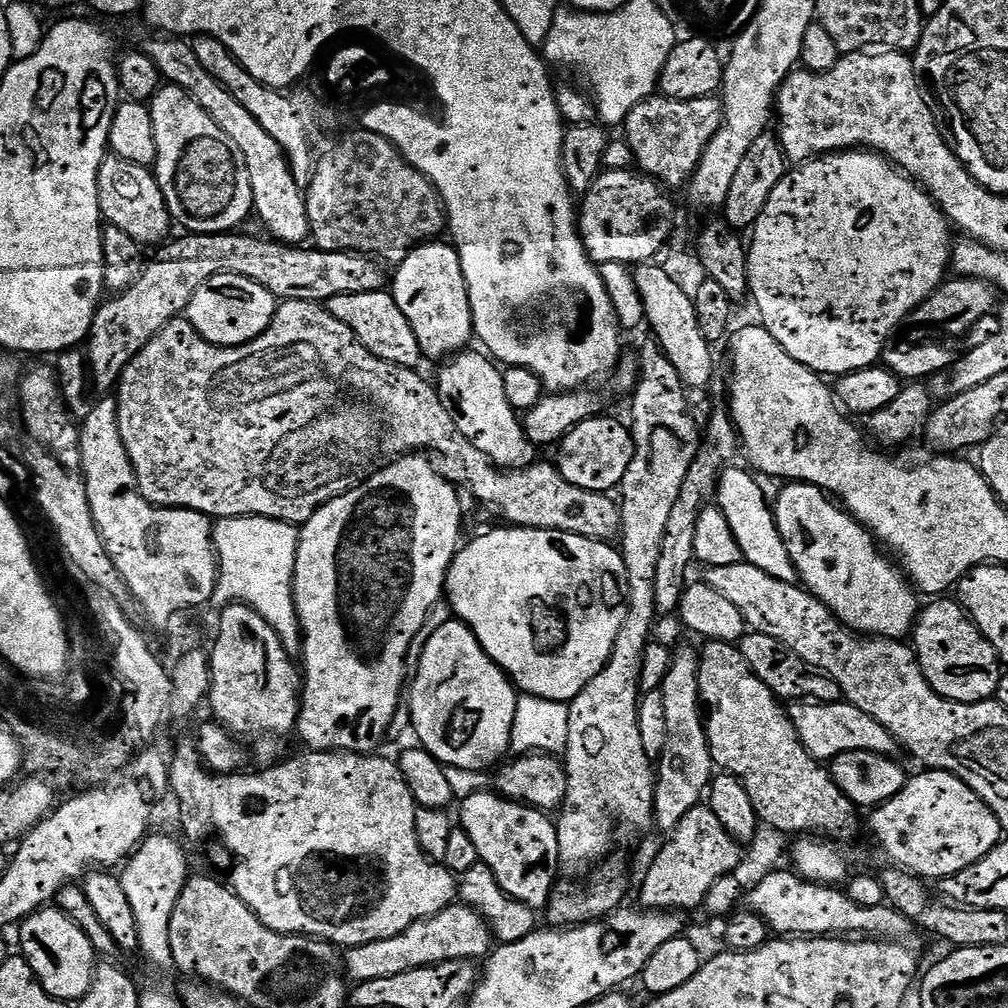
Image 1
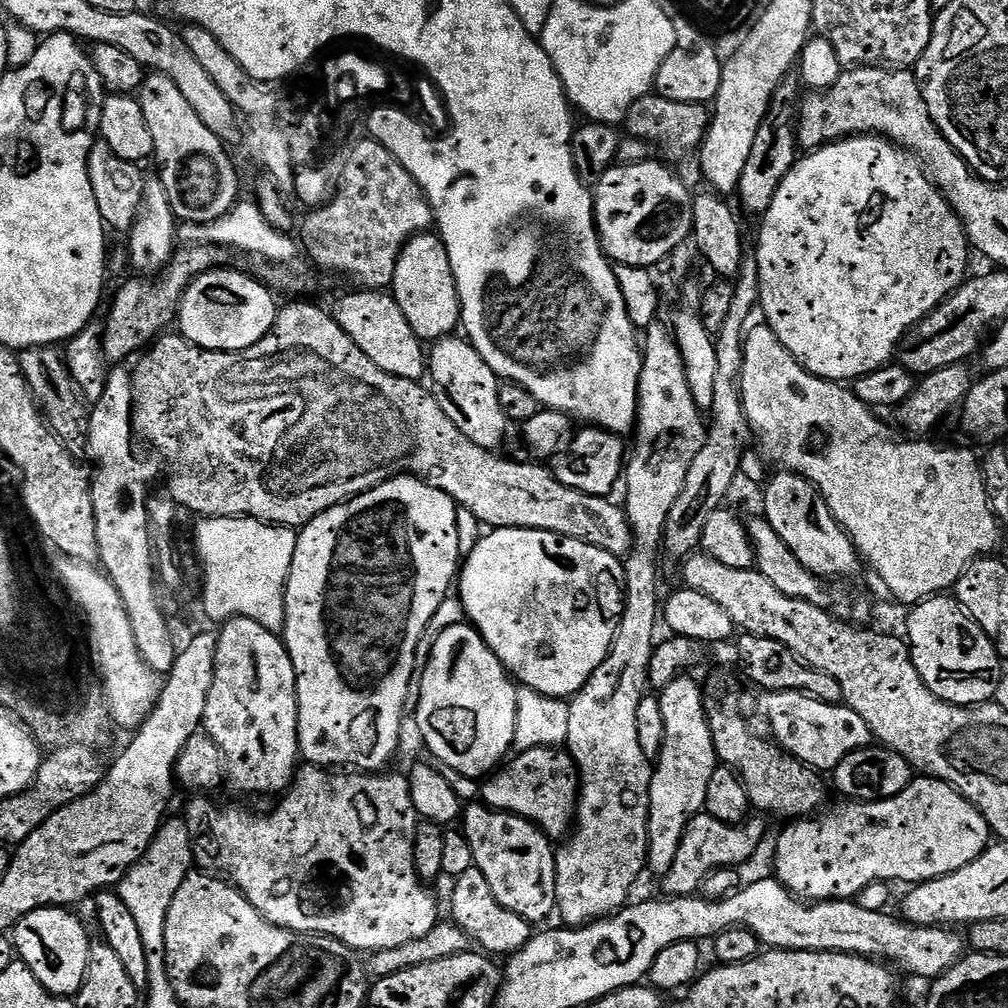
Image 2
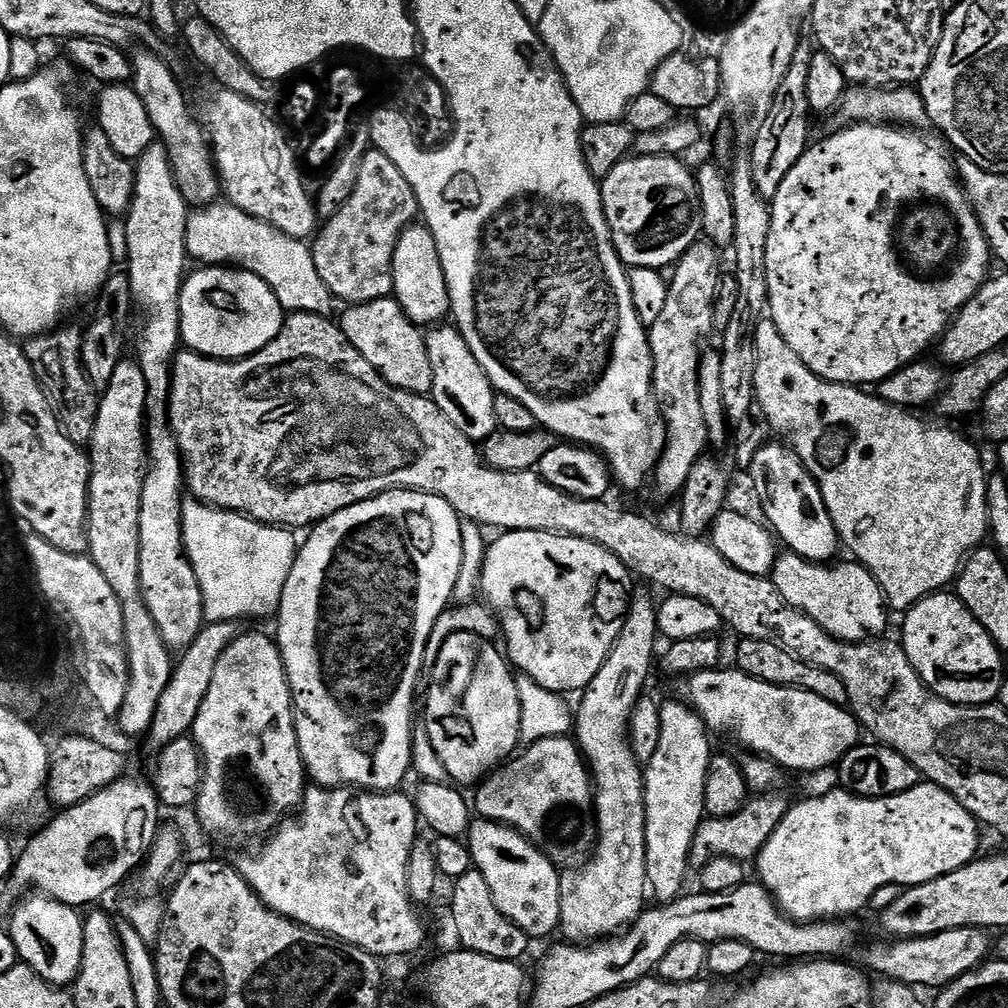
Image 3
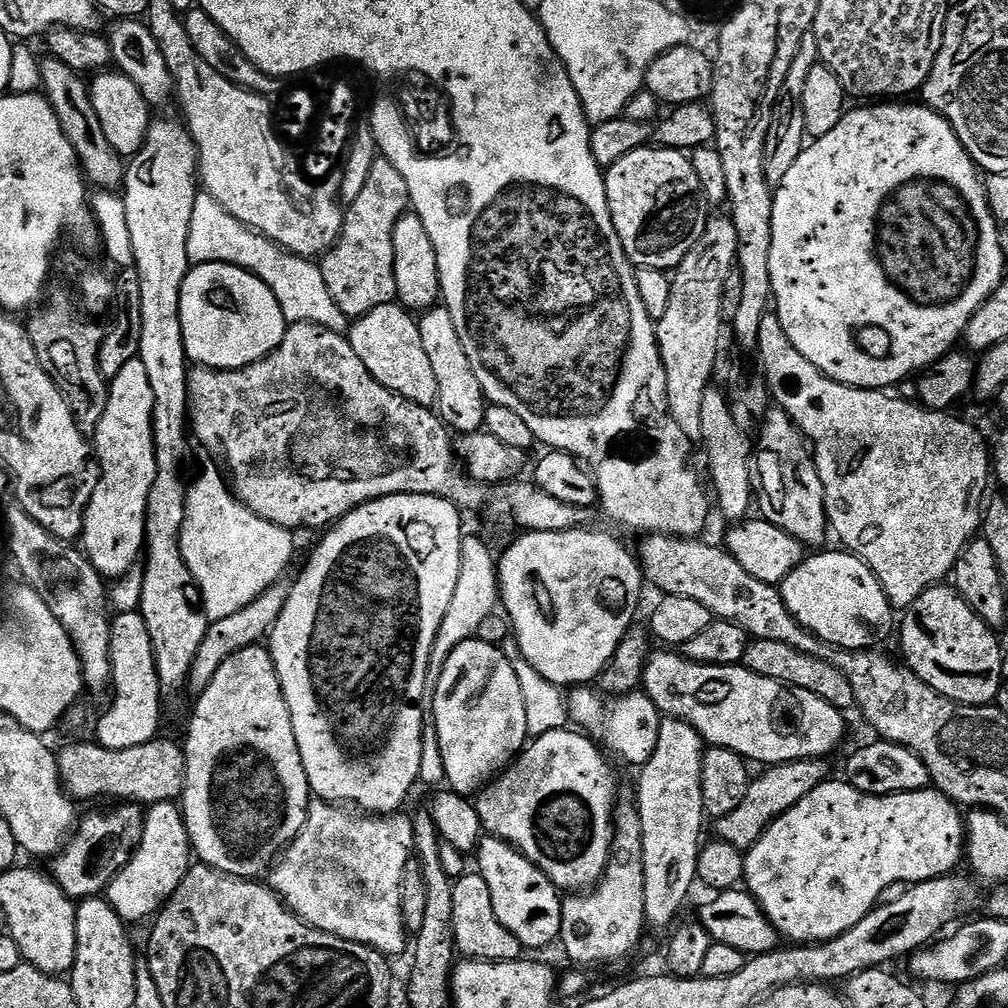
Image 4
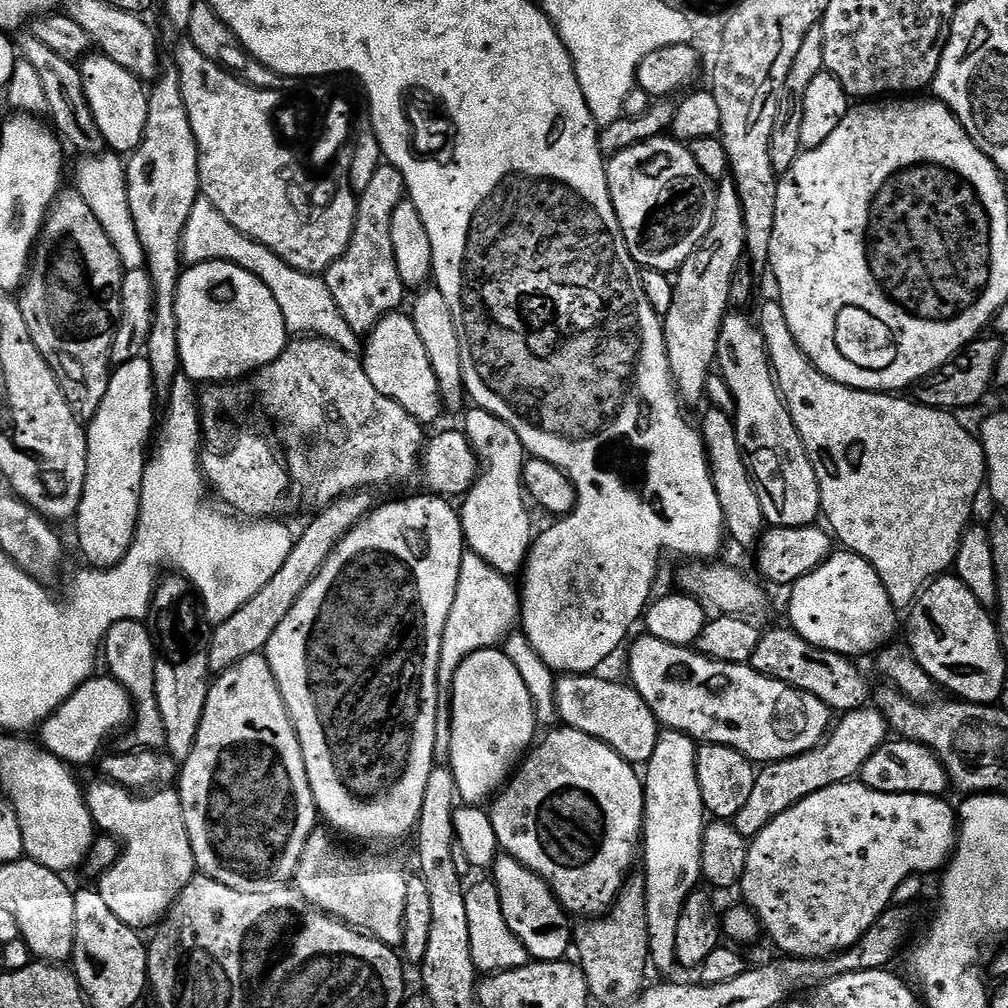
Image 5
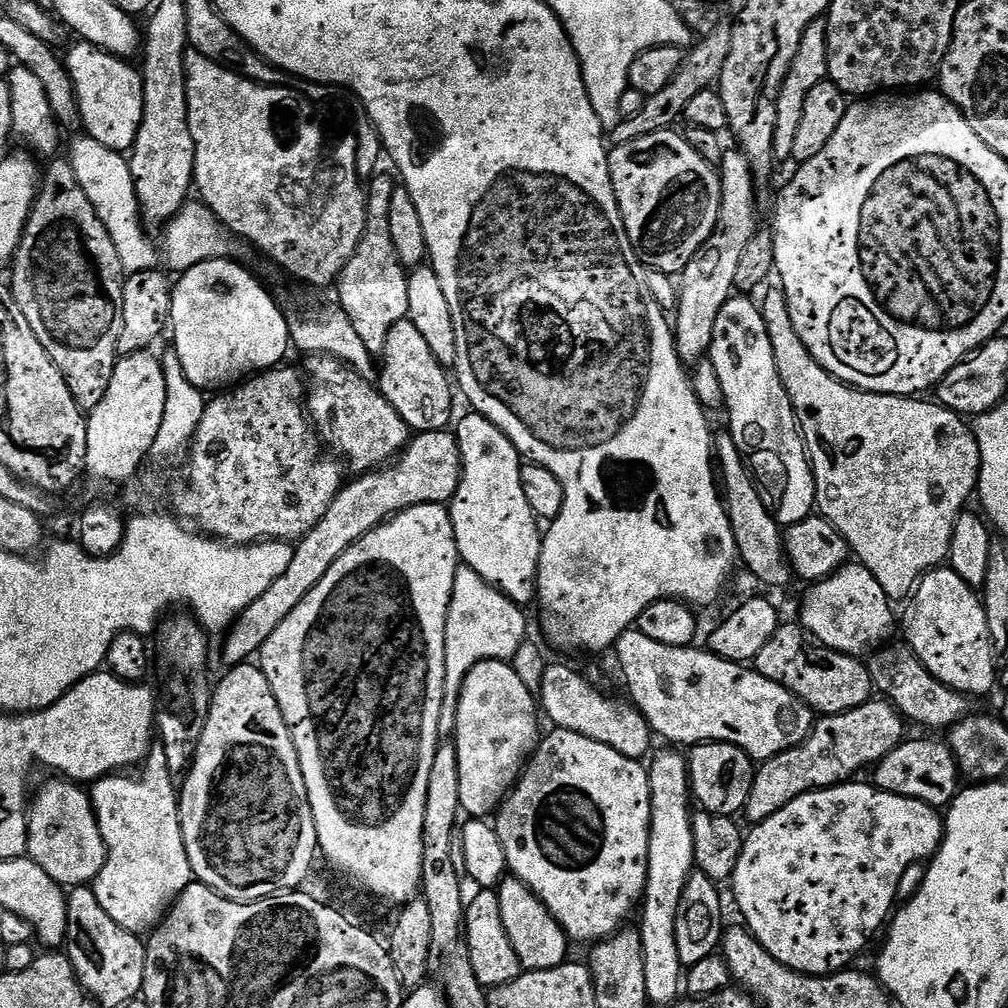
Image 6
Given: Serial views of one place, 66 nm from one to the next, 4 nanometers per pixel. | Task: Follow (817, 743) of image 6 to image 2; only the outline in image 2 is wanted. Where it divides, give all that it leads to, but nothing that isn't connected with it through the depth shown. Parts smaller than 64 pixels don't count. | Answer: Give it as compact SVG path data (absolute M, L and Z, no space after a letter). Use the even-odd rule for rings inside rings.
M707 814L695 816L684 831L678 854L674 854L674 866L670 866L662 884L669 897L694 896L703 889L704 879L717 868L736 868L744 864L760 848L764 840L764 824L755 818L739 824L727 824Z

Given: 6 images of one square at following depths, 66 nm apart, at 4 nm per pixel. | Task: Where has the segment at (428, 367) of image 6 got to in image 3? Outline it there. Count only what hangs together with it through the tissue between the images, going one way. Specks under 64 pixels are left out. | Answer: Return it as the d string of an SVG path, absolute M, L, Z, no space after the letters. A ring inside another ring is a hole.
M395 298L371 300L365 304L353 304L343 309L344 317L338 323L346 338L378 370L378 374L390 386L407 392L428 394L432 391L430 354L426 350L425 333L402 310Z

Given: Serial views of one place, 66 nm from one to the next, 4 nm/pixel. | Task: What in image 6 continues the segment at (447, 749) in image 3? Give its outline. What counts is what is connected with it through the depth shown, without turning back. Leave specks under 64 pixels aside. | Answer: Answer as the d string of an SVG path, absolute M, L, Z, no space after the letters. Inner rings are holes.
M502 660L479 661L466 674L458 702L454 743L458 750L458 774L460 775L460 811L468 818L488 818L504 803L505 796L516 787L524 765L528 763L542 739L538 715L538 700L518 678L511 663Z

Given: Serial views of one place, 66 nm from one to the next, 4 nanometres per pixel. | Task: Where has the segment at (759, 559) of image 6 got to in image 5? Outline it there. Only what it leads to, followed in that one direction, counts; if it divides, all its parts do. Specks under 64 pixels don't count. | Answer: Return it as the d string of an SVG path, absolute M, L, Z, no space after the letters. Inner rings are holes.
M711 406L705 407L704 417L698 420L698 431L704 440L704 451L708 457L708 466L712 473L714 490L724 515L724 527L727 535L732 536L740 544L748 544L764 535L766 521L762 514L760 499L748 467L744 452L738 446L736 426L729 413Z

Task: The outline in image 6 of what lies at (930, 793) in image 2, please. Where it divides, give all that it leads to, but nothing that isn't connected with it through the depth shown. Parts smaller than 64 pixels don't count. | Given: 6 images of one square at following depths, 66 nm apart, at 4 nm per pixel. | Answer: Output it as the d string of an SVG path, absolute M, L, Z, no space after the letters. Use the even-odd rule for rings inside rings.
M872 782L856 783L835 784L833 788L822 788L802 794L798 798L794 798L794 802L790 802L782 810L778 810L778 814L755 825L751 829L753 832L747 833L744 849L738 858L738 866L730 881L732 892L736 895L736 904L740 907L741 914L744 915L743 923L748 931L758 938L758 942L762 942L762 946L766 946L766 950L775 960L782 962L782 966L801 972L803 976L830 976L834 972L845 971L851 965L848 963L875 938L876 931L880 927L880 931L885 927L886 921L893 911L892 904L897 903L898 882L902 882L902 874L906 874L906 870L912 864L931 861L932 857L939 852L940 844L944 840L944 821L937 809L909 796L883 792Z

